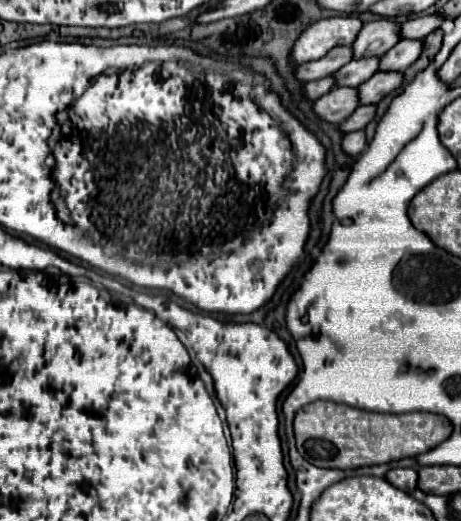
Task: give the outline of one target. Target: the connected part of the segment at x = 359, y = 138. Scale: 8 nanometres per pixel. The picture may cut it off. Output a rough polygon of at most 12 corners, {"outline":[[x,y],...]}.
{"outline":[[364,130],[346,134],[342,148],[352,156],[364,152]]}

